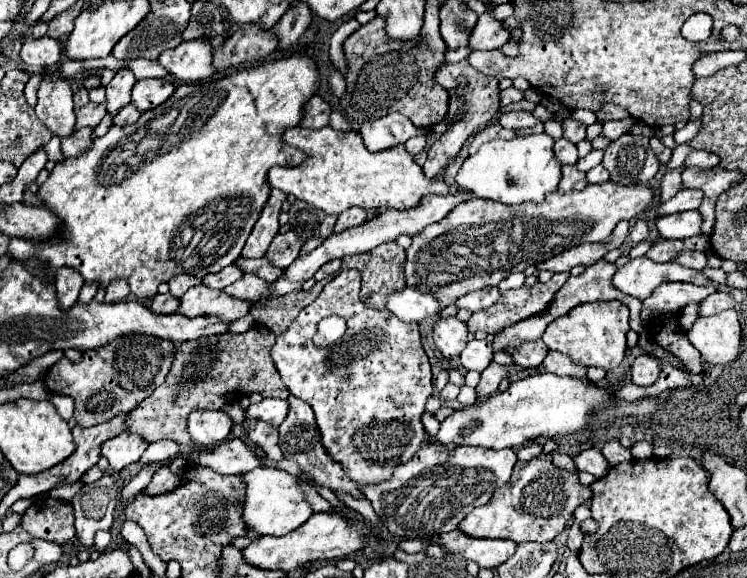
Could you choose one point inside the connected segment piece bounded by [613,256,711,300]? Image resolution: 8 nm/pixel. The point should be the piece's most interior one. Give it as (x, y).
(638, 278)

